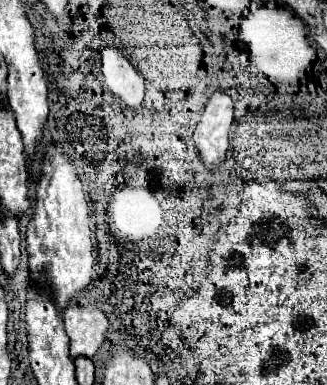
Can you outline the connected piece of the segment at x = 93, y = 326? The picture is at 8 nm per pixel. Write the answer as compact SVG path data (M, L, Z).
M67 307L61 317L65 333L71 339L71 359L93 359L93 355L101 349L109 327L103 311L95 311L91 307Z

